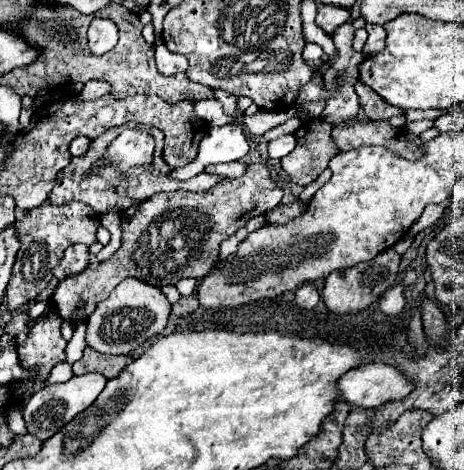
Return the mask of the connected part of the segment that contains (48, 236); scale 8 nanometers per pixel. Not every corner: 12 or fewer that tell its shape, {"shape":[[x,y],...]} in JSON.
{"shape":[[45,203],[15,223],[11,309],[51,281],[63,251],[93,245],[89,205]]}

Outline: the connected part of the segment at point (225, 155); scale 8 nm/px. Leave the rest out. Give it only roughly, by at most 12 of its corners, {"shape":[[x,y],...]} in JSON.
{"shape":[[241,125],[211,127],[197,159],[169,177],[187,181],[207,165],[239,161],[249,143]]}

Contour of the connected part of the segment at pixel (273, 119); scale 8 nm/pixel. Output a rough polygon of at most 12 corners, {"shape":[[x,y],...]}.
{"shape":[[295,107],[283,111],[257,111],[243,117],[253,135],[263,135],[271,127],[299,117]]}

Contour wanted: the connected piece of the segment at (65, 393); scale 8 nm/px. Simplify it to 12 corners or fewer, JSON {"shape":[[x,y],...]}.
{"shape":[[99,373],[47,385],[25,405],[29,433],[47,441],[89,407]]}

